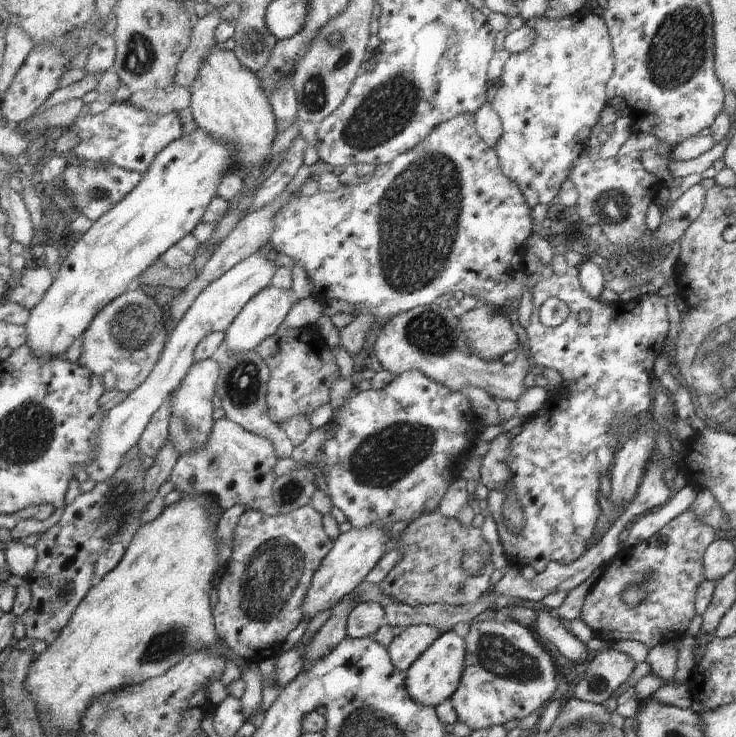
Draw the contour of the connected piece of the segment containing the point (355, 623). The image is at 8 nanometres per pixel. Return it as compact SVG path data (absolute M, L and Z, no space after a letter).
M376 602L359 603L348 616L348 636L352 639L373 637L387 621L385 609Z

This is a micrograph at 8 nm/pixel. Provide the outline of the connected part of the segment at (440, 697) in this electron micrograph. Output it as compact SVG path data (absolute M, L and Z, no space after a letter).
M453 631L443 633L437 642L427 649L416 661L411 665L407 672L407 682L409 694L413 700L420 705L428 707L436 707L443 701L449 700L459 688L462 674L464 673L466 661L466 644L465 639Z

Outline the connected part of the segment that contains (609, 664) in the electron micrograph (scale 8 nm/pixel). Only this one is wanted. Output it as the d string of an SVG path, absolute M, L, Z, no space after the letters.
M607 649L587 660L583 681L573 688L571 697L583 702L604 704L609 696L628 679L634 661L628 655Z

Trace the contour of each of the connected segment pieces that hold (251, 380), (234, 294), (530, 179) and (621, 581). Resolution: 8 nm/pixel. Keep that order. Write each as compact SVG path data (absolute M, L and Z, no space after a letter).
M243 351L240 354L227 355L225 362L220 364L220 377L216 388L217 396L221 400L221 407L225 416L252 433L264 436L272 442L279 459L294 457L295 443L286 430L282 430L273 422L268 409L268 382L272 370L268 363L257 351Z
M255 254L240 262L227 274L212 282L196 299L188 313L174 328L161 360L155 365L150 377L115 408L108 412L104 424L98 433L98 453L93 461L86 466L89 478L96 483L110 479L122 466L124 456L135 445L140 443L145 429L149 426L155 413L163 406L167 396L178 389L183 379L190 373L195 364L195 348L211 333L225 333L234 323L239 313L249 301L262 290L271 286L278 264L269 256Z
M581 11L556 21L529 20L525 24L535 27L537 42L529 50L513 53L507 59L503 78L491 104L501 117L504 128L504 135L495 148L502 169L520 186L528 205L535 208L539 204L549 204L567 176L569 166L587 146L587 134L606 104L605 86L613 74L614 54L606 26L597 14Z
M691 506L673 520L669 520L647 541L630 548L619 549L617 554L613 555L586 594L578 617L592 630L595 637L607 644L619 640L637 640L648 650L661 643L677 641L683 637L689 621L696 614L694 594L705 580L702 554L715 538L715 531L697 519L690 510Z

